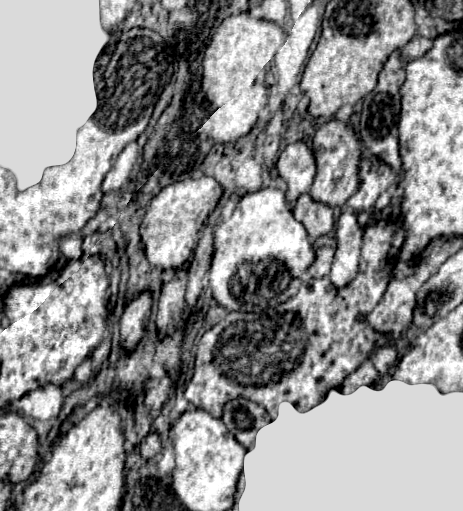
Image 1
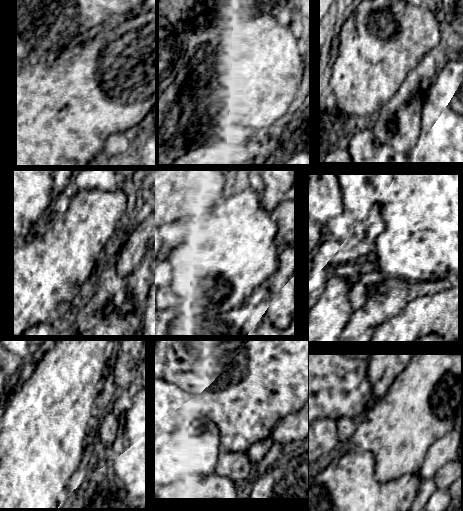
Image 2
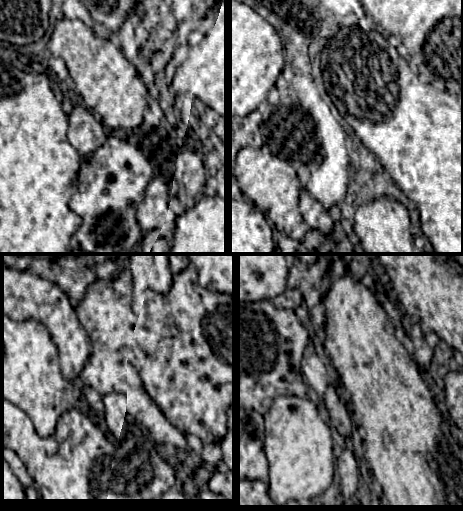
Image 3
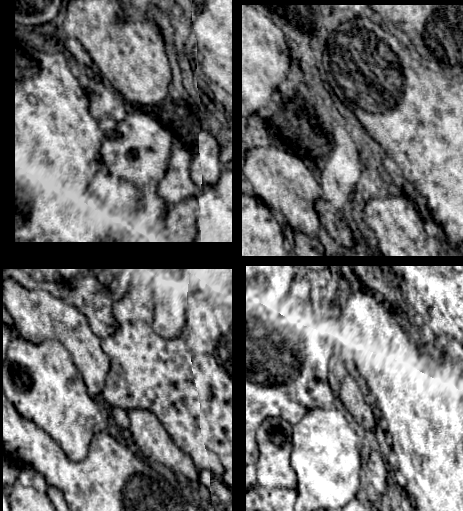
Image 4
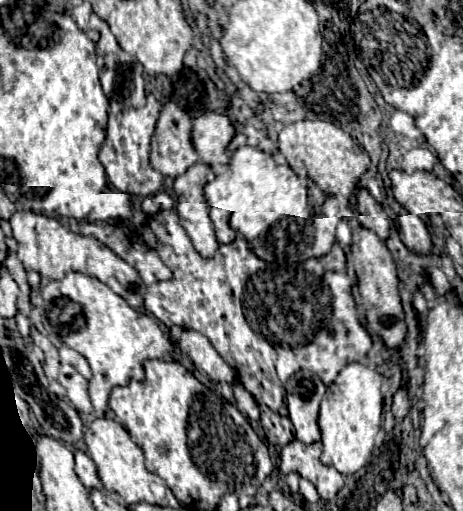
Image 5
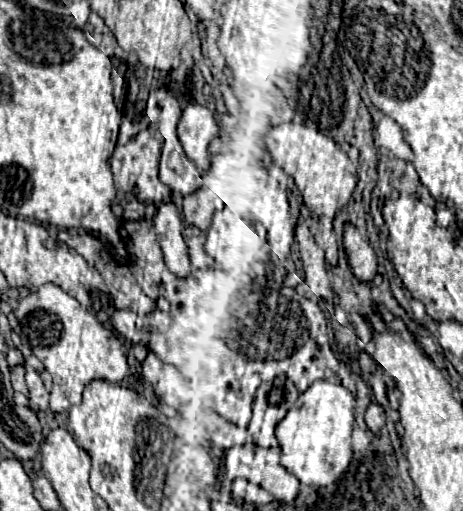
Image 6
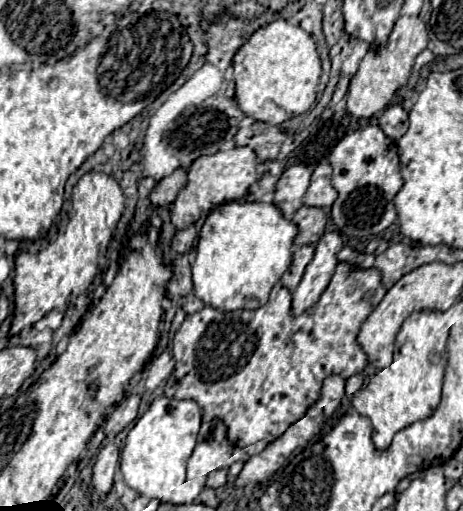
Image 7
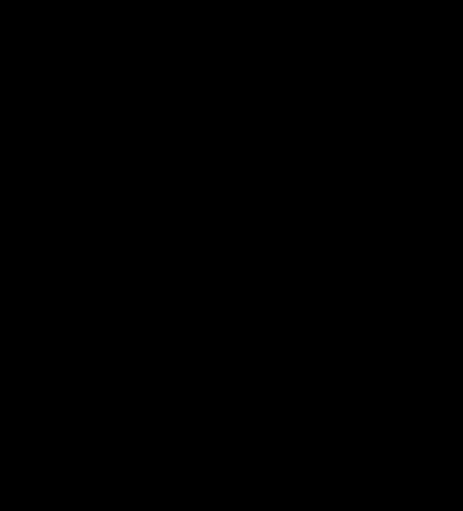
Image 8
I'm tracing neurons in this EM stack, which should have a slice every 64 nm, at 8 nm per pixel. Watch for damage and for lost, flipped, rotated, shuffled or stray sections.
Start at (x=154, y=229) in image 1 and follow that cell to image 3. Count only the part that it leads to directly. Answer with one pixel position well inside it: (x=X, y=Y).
(x=270, y=183)

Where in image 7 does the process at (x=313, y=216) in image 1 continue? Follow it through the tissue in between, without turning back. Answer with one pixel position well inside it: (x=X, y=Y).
(x=312, y=222)

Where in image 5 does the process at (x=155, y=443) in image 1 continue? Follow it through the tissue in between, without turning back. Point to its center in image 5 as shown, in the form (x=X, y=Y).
(x=401, y=406)

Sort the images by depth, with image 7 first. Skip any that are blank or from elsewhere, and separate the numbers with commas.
7, 3, 4, 2, 5, 6, 1

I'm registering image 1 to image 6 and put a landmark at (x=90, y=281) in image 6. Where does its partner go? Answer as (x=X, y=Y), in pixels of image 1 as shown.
(x=432, y=293)

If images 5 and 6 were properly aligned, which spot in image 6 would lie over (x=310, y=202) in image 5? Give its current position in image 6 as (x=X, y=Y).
(x=291, y=219)

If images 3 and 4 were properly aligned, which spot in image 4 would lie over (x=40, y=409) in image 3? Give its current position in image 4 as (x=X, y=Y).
(x=66, y=434)

